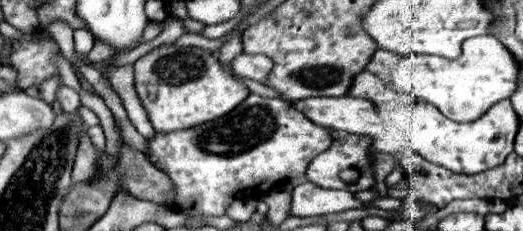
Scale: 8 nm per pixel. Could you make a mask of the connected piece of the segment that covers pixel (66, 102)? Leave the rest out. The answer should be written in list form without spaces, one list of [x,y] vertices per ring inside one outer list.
[[[59,86],[59,90],[57,90],[57,100],[61,102],[61,108],[63,108],[63,112],[67,112],[67,114],[77,114],[79,108],[81,108],[81,98],[79,98],[79,94],[77,94],[73,88],[67,88],[67,86]]]

